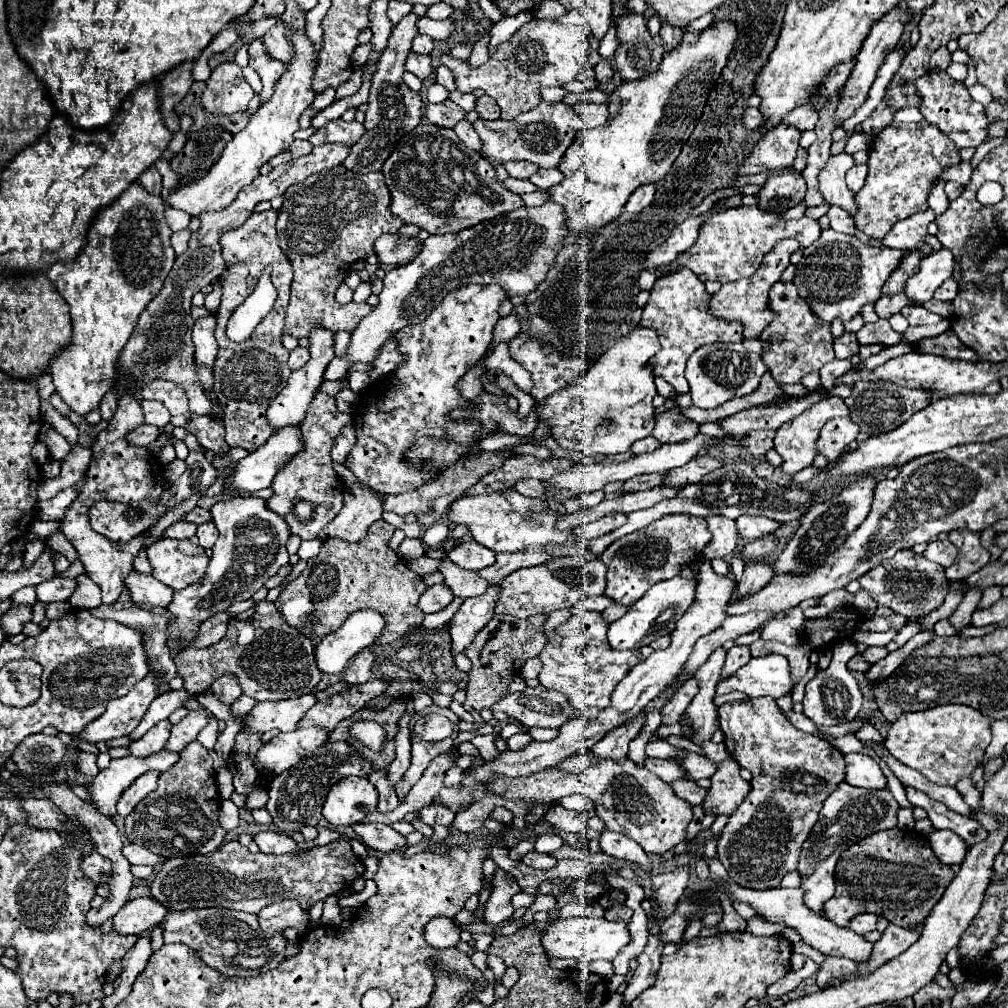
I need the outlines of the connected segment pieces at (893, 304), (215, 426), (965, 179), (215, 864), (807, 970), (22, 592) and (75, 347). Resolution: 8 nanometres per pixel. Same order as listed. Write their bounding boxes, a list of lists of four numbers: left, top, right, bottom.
[[873,293,911,319],[171,413,227,455],[941,161,973,187],[151,839,365,913],[767,959,819,997],[11,587,35,605],[47,181,175,417]]

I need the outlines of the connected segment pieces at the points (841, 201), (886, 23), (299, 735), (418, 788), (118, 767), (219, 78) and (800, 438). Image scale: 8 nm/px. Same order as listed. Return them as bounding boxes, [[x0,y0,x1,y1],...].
[[819,153,859,215],[835,7,909,123],[255,727,327,775],[365,747,457,825],[89,751,179,815],[201,61,255,115],[775,397,849,475]]

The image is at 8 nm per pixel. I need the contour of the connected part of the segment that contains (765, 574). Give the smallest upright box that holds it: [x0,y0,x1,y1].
[737,561,775,597]

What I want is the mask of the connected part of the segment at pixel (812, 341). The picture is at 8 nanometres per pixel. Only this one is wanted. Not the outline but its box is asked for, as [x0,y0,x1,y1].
[759,281,833,383]

